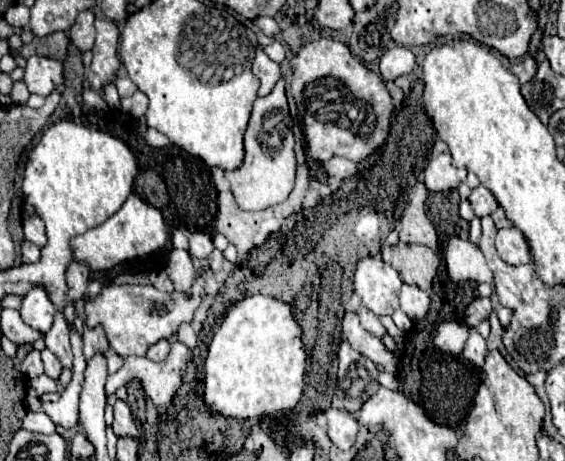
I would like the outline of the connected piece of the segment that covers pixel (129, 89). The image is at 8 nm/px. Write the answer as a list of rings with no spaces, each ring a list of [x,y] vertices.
[[[117,77],[115,85],[117,85],[121,97],[129,97],[129,95],[133,95],[137,91],[137,85],[129,77]]]

